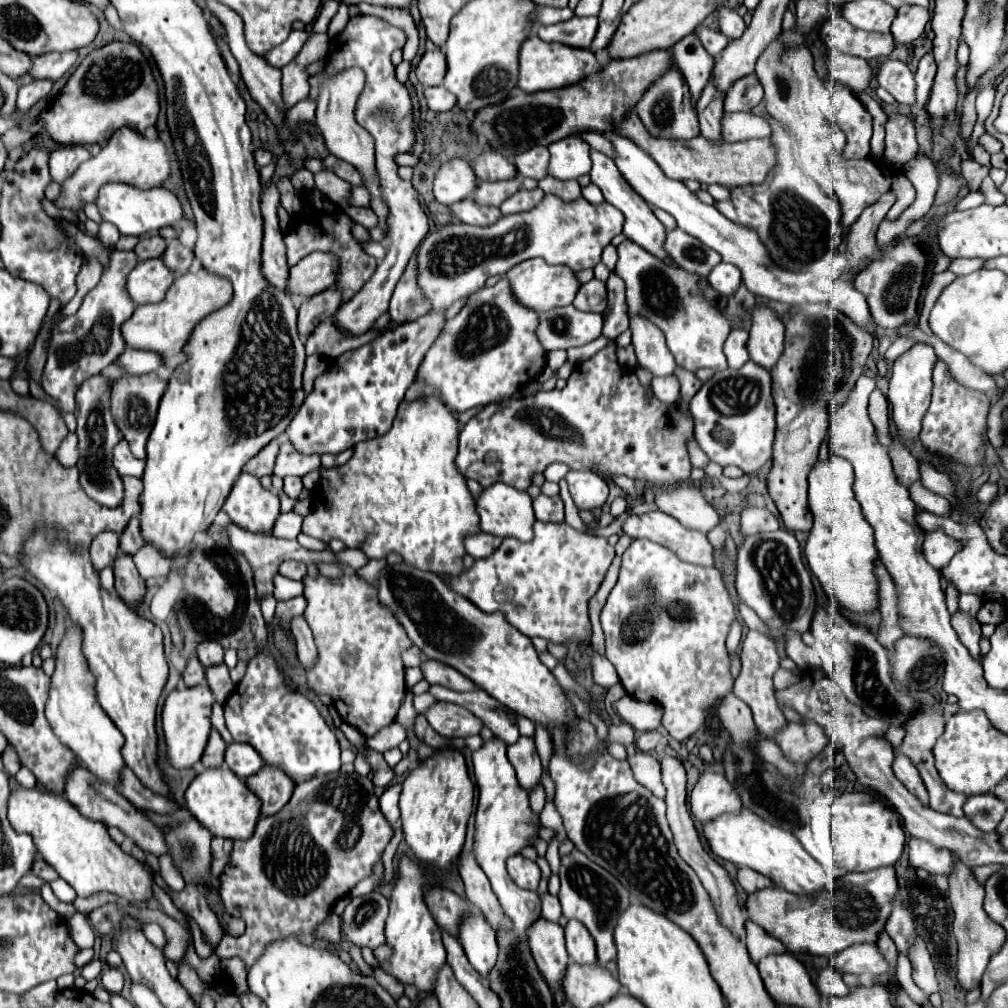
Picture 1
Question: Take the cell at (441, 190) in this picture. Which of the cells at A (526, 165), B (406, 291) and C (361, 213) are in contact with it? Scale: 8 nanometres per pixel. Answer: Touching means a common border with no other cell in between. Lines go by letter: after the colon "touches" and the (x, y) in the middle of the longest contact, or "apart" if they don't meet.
A: apart
B: apart
C: apart

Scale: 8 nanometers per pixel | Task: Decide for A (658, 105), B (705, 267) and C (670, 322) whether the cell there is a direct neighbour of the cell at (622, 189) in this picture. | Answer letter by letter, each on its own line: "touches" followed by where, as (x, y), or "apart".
A: apart
B: touches (667, 251)
C: touches (650, 252)

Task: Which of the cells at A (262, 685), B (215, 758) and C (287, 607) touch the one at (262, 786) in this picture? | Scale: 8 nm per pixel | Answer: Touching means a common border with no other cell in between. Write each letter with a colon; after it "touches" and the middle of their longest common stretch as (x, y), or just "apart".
A: touches (283, 771)
B: apart
C: apart

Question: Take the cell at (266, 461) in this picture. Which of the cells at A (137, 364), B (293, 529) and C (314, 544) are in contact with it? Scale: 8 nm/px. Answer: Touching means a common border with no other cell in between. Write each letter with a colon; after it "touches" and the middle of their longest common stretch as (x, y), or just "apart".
A: apart
B: apart
C: apart

